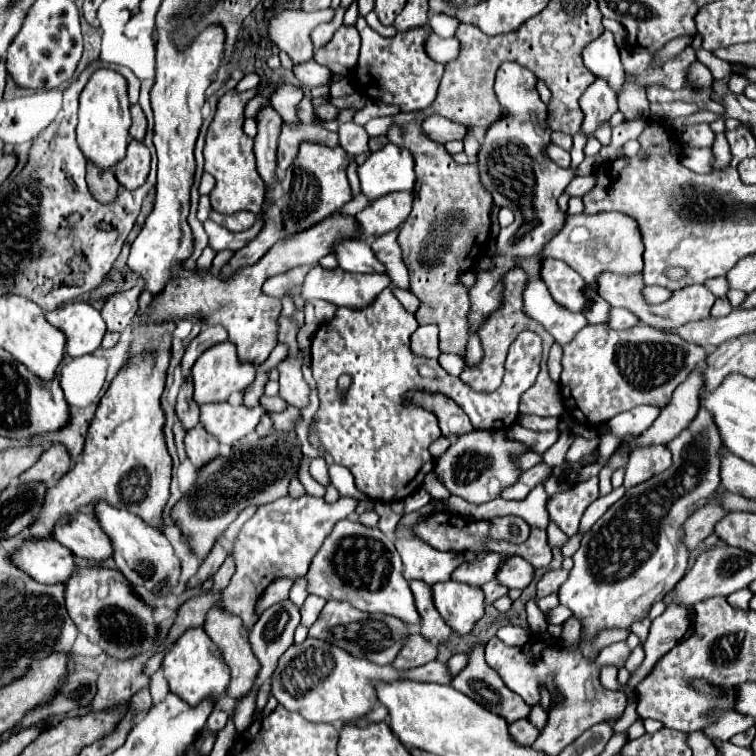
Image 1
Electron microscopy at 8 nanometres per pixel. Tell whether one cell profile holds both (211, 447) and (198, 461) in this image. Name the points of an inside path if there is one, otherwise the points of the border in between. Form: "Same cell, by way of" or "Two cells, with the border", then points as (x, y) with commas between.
Same cell, by way of (206, 455)

